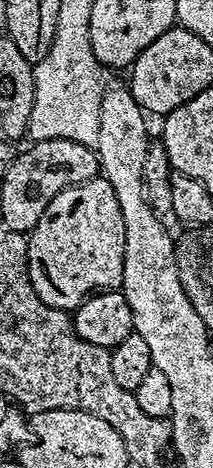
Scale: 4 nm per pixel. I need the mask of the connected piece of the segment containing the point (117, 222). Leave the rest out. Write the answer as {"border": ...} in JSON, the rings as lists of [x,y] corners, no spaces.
{"border":[[[97,177],[68,187],[50,205],[38,221],[38,225],[28,235],[28,272],[34,285],[34,293],[46,305],[60,311],[71,312],[80,306],[89,295],[105,289],[116,289],[123,281],[124,222],[122,209],[118,209],[118,197],[114,185],[107,177]]]}

